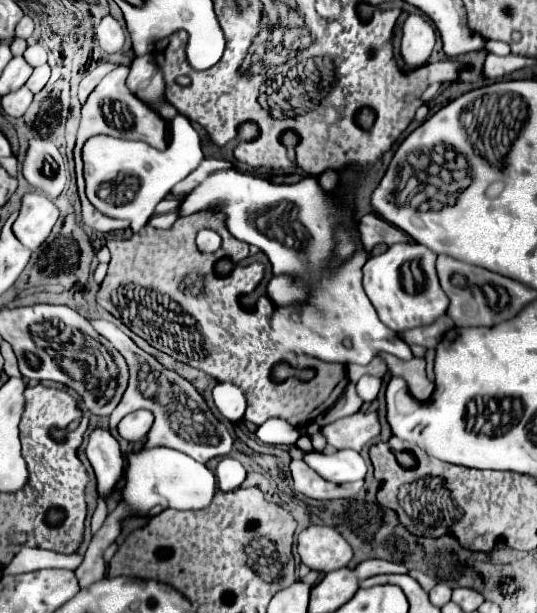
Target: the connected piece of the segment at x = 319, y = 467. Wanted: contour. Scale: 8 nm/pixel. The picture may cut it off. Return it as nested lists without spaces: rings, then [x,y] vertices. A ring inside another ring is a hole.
[[[337,450],[331,456],[309,452],[303,458],[315,472],[319,472],[325,480],[343,484],[363,480],[367,474],[367,464],[355,450]]]

